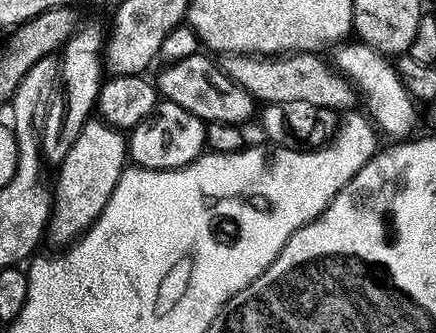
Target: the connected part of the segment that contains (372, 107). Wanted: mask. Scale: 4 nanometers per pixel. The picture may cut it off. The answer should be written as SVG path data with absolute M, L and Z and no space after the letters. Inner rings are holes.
M362 42L344 43L335 51L334 67L358 90L363 104L372 123L384 134L393 137L393 140L410 139L417 126L417 102L412 96L410 87L405 84L400 74L395 70L392 62L386 55L378 53Z

